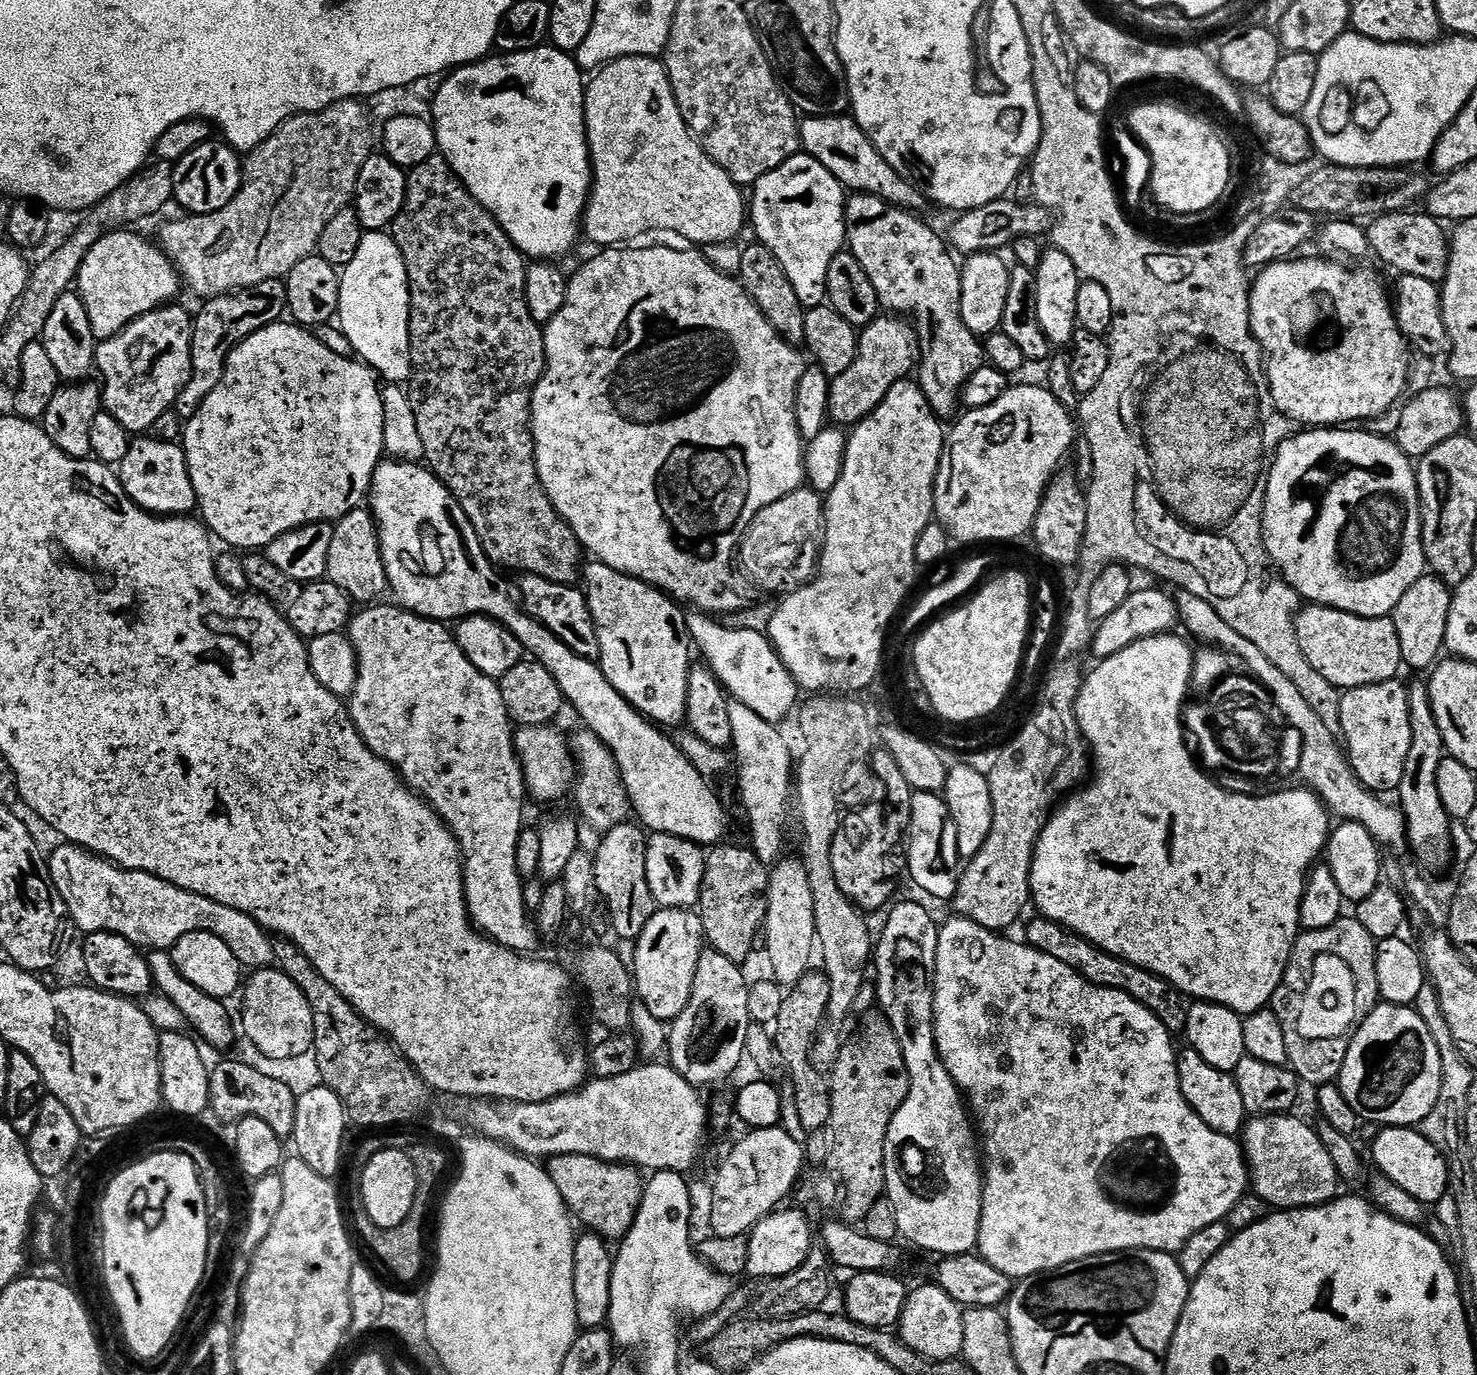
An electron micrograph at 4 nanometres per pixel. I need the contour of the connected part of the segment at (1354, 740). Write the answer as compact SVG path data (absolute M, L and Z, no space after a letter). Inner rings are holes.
M1399 679L1387 680L1381 684L1374 686L1362 686L1361 688L1349 688L1340 697L1340 705L1342 706L1342 730L1344 731L1342 737L1343 747L1346 749L1347 761L1352 765L1352 769L1356 774L1357 779L1364 784L1367 789L1377 794L1385 794L1391 790L1399 789L1402 782L1402 774L1406 770L1406 758L1410 754L1410 742L1412 741L1412 727L1410 726L1410 710L1408 709L1408 688L1405 685L1400 685Z

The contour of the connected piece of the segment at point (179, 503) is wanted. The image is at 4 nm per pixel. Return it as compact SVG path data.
M133 439L124 460L118 465L118 479L124 493L145 512L157 516L188 516L197 511L194 482L190 482L190 470L179 443Z

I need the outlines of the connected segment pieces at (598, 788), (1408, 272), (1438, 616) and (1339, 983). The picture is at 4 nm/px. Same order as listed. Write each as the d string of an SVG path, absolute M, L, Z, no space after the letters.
M579 730L580 732L571 733L570 747L573 757L576 761L578 775L574 785L574 796L580 799L580 812L599 830L607 830L613 828L616 824L625 823L630 816L630 805L628 795L626 794L626 786L620 777L620 771L616 765L614 754L608 747L601 742L596 735L587 730Z
M1409 210L1406 212L1385 213L1377 216L1367 225L1369 249L1382 263L1392 266L1399 275L1424 278L1437 284L1443 283L1448 273L1451 256L1450 242L1443 228L1435 217L1426 212Z
M1426 574L1414 586L1410 586L1402 596L1392 614L1398 640L1402 647L1403 665L1414 670L1427 671L1439 659L1445 636L1445 622L1449 618L1449 608L1452 605L1452 592L1443 580L1432 574Z
M1318 954L1313 957L1312 970L1309 969L1309 986L1303 989L1302 1004L1296 1022L1297 1037L1301 1041L1320 1041L1347 1035L1357 1023L1358 987L1355 976L1348 965L1337 956Z

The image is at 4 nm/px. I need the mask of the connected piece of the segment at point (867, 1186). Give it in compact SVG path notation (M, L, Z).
M887 1019L872 1020L864 1028L864 1036L860 1044L845 1043L838 1054L838 1060L830 1071L832 1109L827 1131L832 1131L832 1168L837 1172L842 1185L845 1217L852 1222L863 1221L870 1208L885 1195L884 1190L884 1143L890 1130L890 1122L894 1114L906 1102L906 1094L910 1090L910 1082L906 1070L906 1062L902 1058L902 1046L894 1034L892 1025Z

